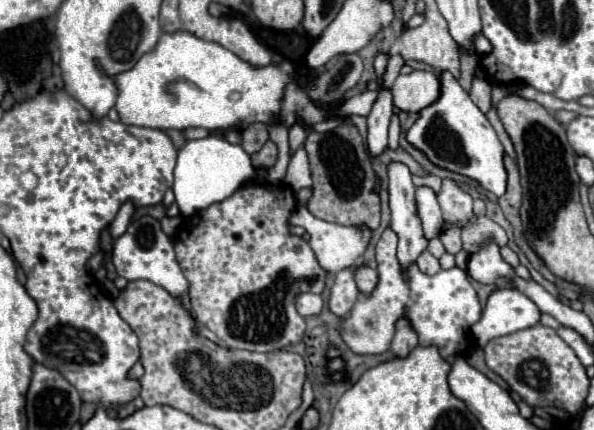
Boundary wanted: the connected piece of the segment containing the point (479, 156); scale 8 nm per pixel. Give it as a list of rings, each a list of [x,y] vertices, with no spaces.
[[[441,73],[441,97],[421,111],[421,117],[409,129],[407,139],[413,147],[421,149],[435,165],[477,179],[483,189],[495,193],[497,197],[505,195],[507,171],[503,165],[503,145],[487,117],[477,109],[477,105],[461,89],[451,73]]]

